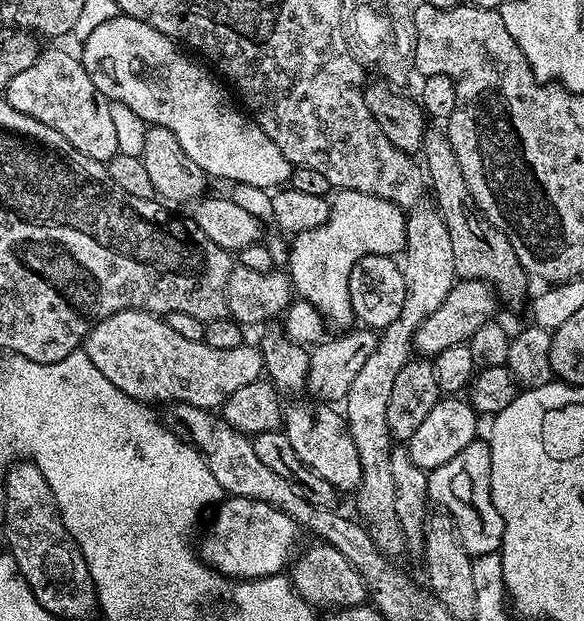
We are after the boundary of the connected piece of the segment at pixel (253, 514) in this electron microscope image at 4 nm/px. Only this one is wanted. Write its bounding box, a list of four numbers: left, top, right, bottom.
[197,497,301,581]

